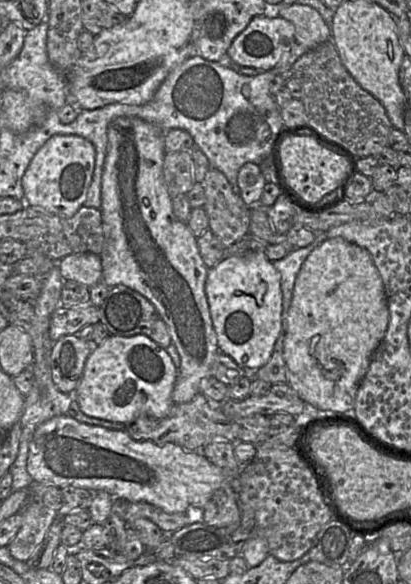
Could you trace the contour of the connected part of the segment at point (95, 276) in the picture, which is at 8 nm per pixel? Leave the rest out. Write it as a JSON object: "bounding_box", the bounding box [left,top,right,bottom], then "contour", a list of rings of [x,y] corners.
{"bounding_box":[57,252,102,287],"contour":[[[91,252],[70,254],[57,262],[64,280],[92,287],[102,280],[101,256]]]}

